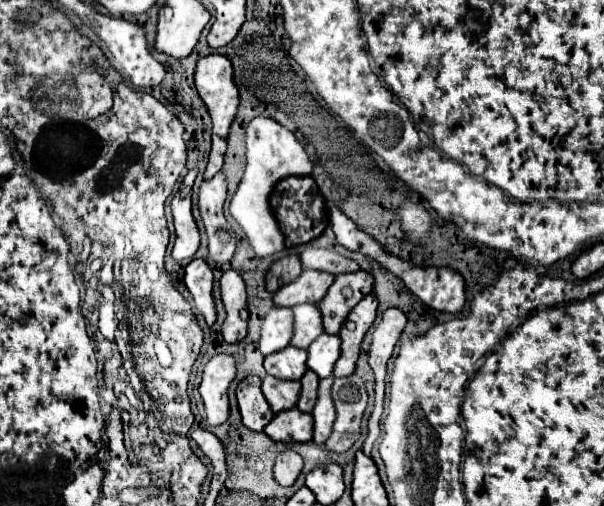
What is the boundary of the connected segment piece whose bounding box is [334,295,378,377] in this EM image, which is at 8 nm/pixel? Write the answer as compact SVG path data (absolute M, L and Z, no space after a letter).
M368 295L350 311L346 323L338 333L342 339L342 353L340 359L336 361L334 377L348 377L354 373L360 355L360 343L376 319L376 307L378 299L374 295Z

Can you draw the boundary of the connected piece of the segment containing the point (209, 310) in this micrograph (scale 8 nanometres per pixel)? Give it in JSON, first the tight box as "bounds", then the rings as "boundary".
{"bounds":[184,259,216,327],"boundary":[[[192,259],[186,265],[186,275],[184,275],[184,283],[188,287],[188,291],[194,297],[196,309],[198,313],[204,315],[206,323],[212,327],[216,321],[216,307],[214,307],[214,299],[212,299],[212,269],[208,267],[208,263],[204,259]]]}

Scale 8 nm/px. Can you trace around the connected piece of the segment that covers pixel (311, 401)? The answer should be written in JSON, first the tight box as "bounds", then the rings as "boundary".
{"bounds":[296,371,318,413],"boundary":[[[306,371],[300,379],[302,383],[302,391],[300,391],[300,399],[296,403],[296,407],[304,413],[312,413],[314,405],[316,405],[316,397],[318,397],[318,375],[314,375],[314,371]]]}

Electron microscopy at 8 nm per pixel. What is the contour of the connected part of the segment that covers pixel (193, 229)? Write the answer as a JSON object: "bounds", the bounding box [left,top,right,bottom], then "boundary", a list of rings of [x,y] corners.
{"bounds":[172,167,200,263],"boundary":[[[196,167],[188,171],[188,175],[180,185],[180,191],[172,199],[172,215],[174,215],[174,227],[176,227],[172,257],[180,263],[192,259],[200,245],[200,231],[192,217],[192,203],[190,203],[190,193],[192,193],[192,183],[196,179],[196,173],[198,173]]]}

